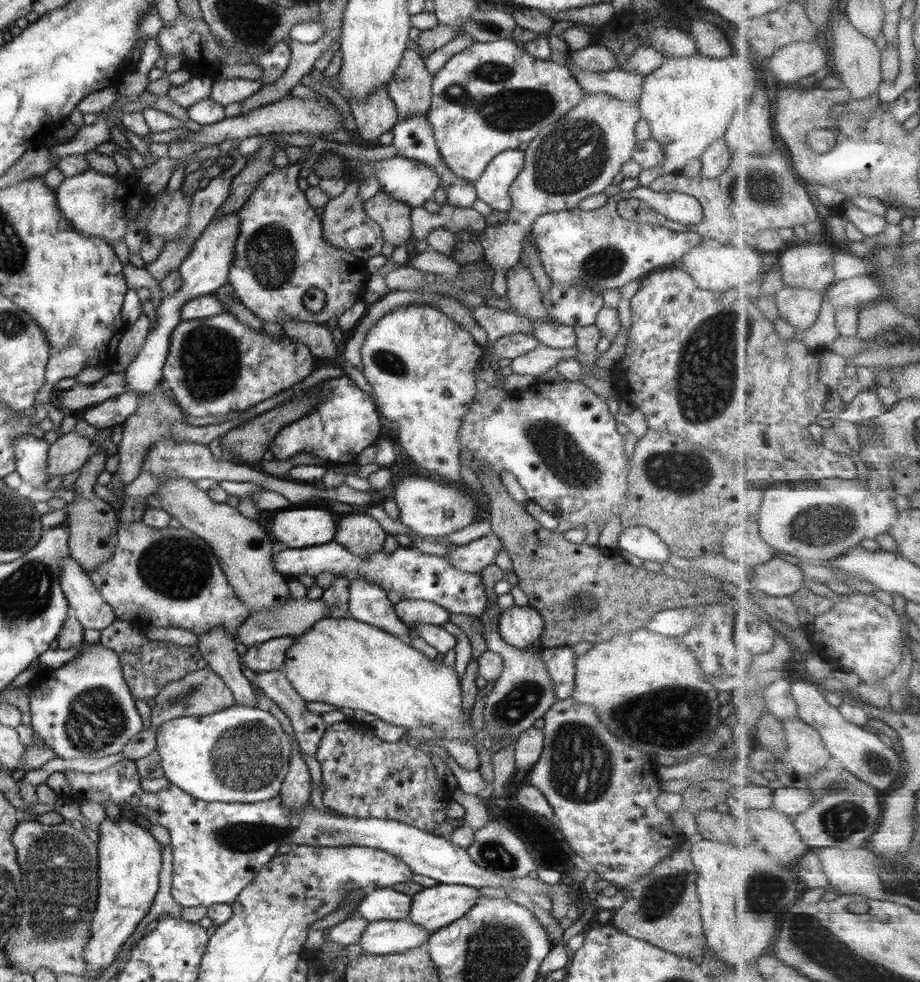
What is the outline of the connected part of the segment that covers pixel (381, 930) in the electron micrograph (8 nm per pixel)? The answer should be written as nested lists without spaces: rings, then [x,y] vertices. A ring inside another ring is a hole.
[[[410,919],[378,920],[369,922],[360,946],[373,955],[390,955],[418,948],[426,943],[430,934]]]

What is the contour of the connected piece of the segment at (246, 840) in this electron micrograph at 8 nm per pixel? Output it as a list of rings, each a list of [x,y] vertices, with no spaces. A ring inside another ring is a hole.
[[[124,759],[114,763],[106,770],[99,773],[78,772],[75,770],[64,770],[63,773],[69,780],[71,790],[66,798],[61,799],[66,802],[97,802],[103,806],[103,800],[112,800],[120,809],[122,806],[130,806],[138,816],[145,816],[151,824],[161,824],[170,831],[170,846],[173,848],[173,875],[171,895],[174,900],[183,907],[206,907],[213,904],[231,905],[240,892],[246,888],[256,878],[262,867],[266,867],[277,855],[276,849],[280,844],[289,844],[297,846],[307,844],[315,847],[343,847],[362,845],[368,848],[381,848],[391,855],[398,856],[402,862],[412,870],[413,874],[429,876],[442,884],[459,884],[471,886],[472,888],[482,888],[482,886],[492,886],[492,888],[503,888],[506,890],[522,890],[530,895],[531,898],[537,893],[550,897],[552,885],[542,882],[540,878],[504,878],[498,876],[492,870],[480,868],[465,848],[455,845],[452,841],[436,833],[424,832],[422,829],[410,826],[408,824],[396,822],[395,820],[380,820],[378,818],[356,818],[354,816],[332,815],[319,811],[312,805],[311,801],[297,810],[290,812],[281,805],[279,796],[270,800],[263,800],[255,803],[215,803],[198,800],[190,793],[184,792],[174,784],[169,784],[168,788],[158,792],[146,792],[142,790],[141,778],[137,771],[134,760]]]

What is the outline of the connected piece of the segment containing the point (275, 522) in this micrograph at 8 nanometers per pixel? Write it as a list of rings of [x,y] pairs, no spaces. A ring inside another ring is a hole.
[[[327,507],[286,508],[271,519],[274,540],[290,548],[306,548],[334,541],[334,512]]]

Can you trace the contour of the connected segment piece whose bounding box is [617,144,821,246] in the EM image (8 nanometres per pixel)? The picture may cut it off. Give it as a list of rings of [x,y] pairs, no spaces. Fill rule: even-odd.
[[[780,144],[774,153],[770,155],[751,156],[740,155],[740,153],[732,153],[730,163],[726,171],[714,178],[704,179],[702,176],[696,178],[689,178],[683,172],[666,173],[664,176],[658,176],[648,188],[654,192],[671,192],[675,191],[681,194],[686,194],[697,198],[703,208],[703,221],[700,224],[681,225],[677,221],[670,219],[663,213],[656,212],[652,207],[638,199],[624,199],[617,204],[619,215],[626,220],[639,222],[640,224],[656,224],[662,225],[664,228],[673,230],[674,232],[694,232],[698,233],[704,240],[711,241],[714,245],[732,245],[738,241],[753,241],[760,236],[761,232],[765,230],[778,230],[779,228],[794,228],[808,224],[808,222],[816,222],[821,220],[818,206],[814,204],[812,194],[808,192],[808,188],[802,184],[802,177],[794,168],[793,164],[787,164],[785,158],[786,150]]]

